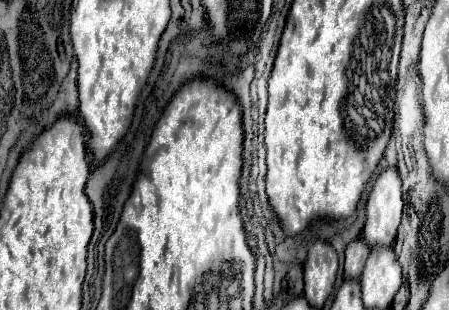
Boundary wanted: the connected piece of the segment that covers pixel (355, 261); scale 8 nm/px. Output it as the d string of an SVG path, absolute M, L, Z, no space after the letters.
M362 236L356 238L354 242L350 242L346 246L346 252L344 252L344 256L346 256L346 260L344 260L344 276L346 278L358 278L362 268L364 268L364 262L366 262L368 254L370 254L370 246L362 240Z

